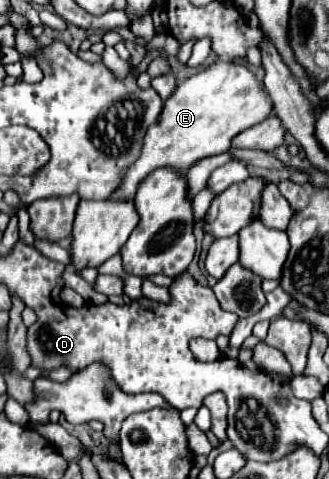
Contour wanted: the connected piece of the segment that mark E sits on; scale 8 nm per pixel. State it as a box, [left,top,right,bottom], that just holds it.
[108,61,272,201]

